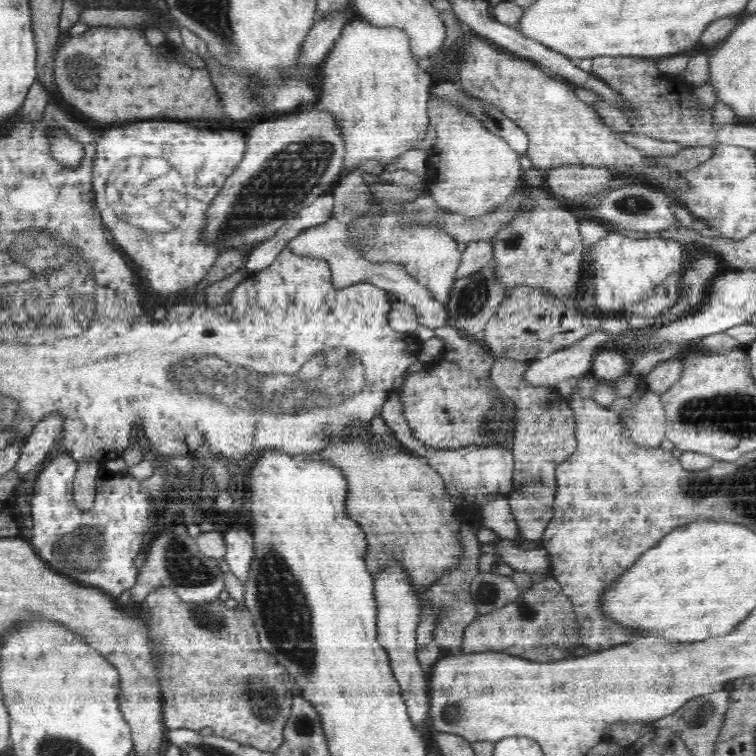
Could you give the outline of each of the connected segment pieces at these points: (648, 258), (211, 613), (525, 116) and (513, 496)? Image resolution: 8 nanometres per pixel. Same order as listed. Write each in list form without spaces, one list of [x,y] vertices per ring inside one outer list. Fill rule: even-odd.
[[[618,231],[608,234],[591,247],[591,261],[582,262],[582,283],[594,286],[594,297],[599,312],[597,316],[621,315],[621,308],[631,302],[640,302],[654,294],[654,289],[662,284],[670,274],[682,269],[684,246],[674,239],[629,238]]]
[[[156,589],[145,598],[146,608],[150,610],[150,626],[154,626],[154,638],[158,638],[158,646],[166,646],[166,682],[161,682],[162,696],[164,702],[164,713],[166,726],[169,729],[187,728],[190,730],[202,730],[202,728],[212,728],[214,735],[222,738],[234,739],[234,741],[257,748],[267,753],[274,750],[285,741],[283,733],[285,726],[289,722],[290,712],[293,708],[293,698],[296,695],[294,686],[296,685],[282,665],[278,664],[271,654],[268,654],[259,643],[258,631],[255,630],[251,617],[244,614],[242,610],[226,608],[224,601],[213,600],[208,602],[193,603],[184,602],[171,589]]]
[[[465,30],[460,36],[464,40],[464,64],[460,70],[460,87],[469,92],[473,97],[486,101],[497,106],[508,118],[516,121],[518,127],[522,127],[524,133],[528,135],[528,158],[533,162],[533,167],[540,171],[547,171],[554,167],[565,164],[581,164],[586,166],[606,167],[612,172],[620,172],[626,169],[634,169],[634,173],[642,175],[642,182],[656,180],[666,186],[681,187],[683,181],[679,180],[679,172],[669,168],[659,168],[653,162],[654,158],[642,155],[640,150],[626,144],[617,131],[608,126],[595,112],[593,105],[584,100],[580,100],[575,93],[576,88],[567,80],[558,81],[552,79],[544,73],[540,67],[534,67],[526,59],[515,56],[495,46],[491,42],[478,35],[474,35],[469,30]]]
[[[500,358],[495,360],[491,369],[491,385],[506,399],[514,403],[515,434],[512,438],[511,453],[513,454],[513,490],[507,494],[511,513],[517,522],[520,540],[542,540],[542,534],[554,516],[555,496],[555,470],[559,463],[565,460],[576,450],[577,447],[577,422],[573,413],[572,403],[566,395],[557,391],[557,386],[533,386],[523,382],[523,377],[532,362],[513,361],[512,358]]]

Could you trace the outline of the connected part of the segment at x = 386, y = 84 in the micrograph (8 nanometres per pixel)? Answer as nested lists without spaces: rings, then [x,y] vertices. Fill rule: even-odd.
[[[353,15],[343,27],[338,40],[330,48],[323,64],[319,67],[320,87],[318,98],[313,108],[327,113],[331,120],[339,126],[344,148],[344,172],[358,170],[364,162],[382,162],[384,166],[396,162],[398,156],[416,148],[420,140],[424,140],[430,124],[428,104],[433,78],[427,70],[423,70],[411,53],[407,34],[400,29],[379,29]]]

